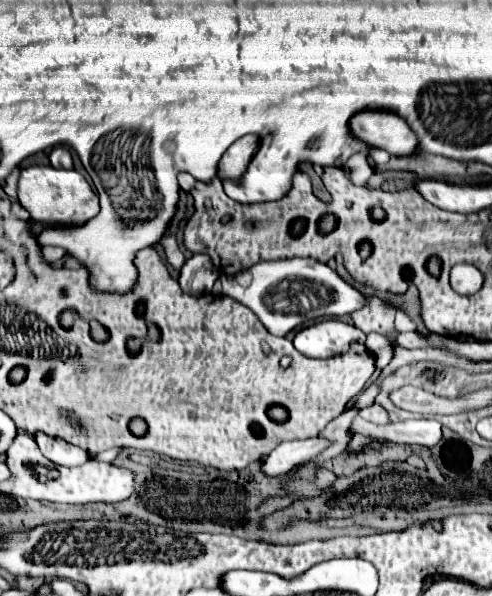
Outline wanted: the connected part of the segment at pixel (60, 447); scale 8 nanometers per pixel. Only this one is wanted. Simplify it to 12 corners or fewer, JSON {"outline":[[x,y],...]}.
{"outline":[[35,436],[55,464],[79,466],[89,454],[61,438]]}

